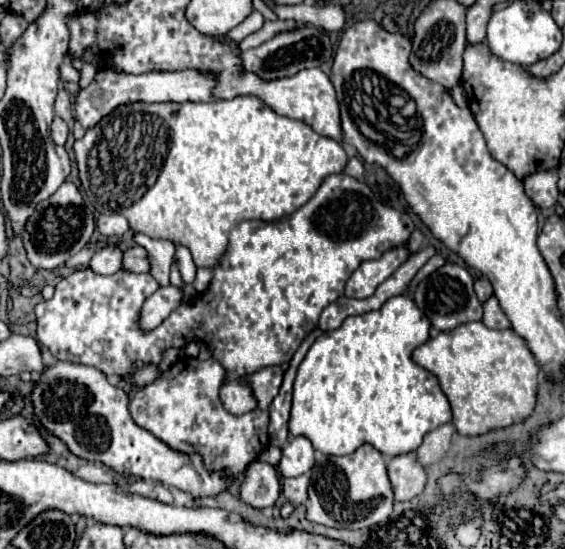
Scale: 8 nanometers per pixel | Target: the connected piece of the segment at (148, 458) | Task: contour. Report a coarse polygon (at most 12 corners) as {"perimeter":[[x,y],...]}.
{"perimeter":[[48,363],[30,391],[40,425],[80,459],[214,497],[198,453],[138,427],[96,367]]}

